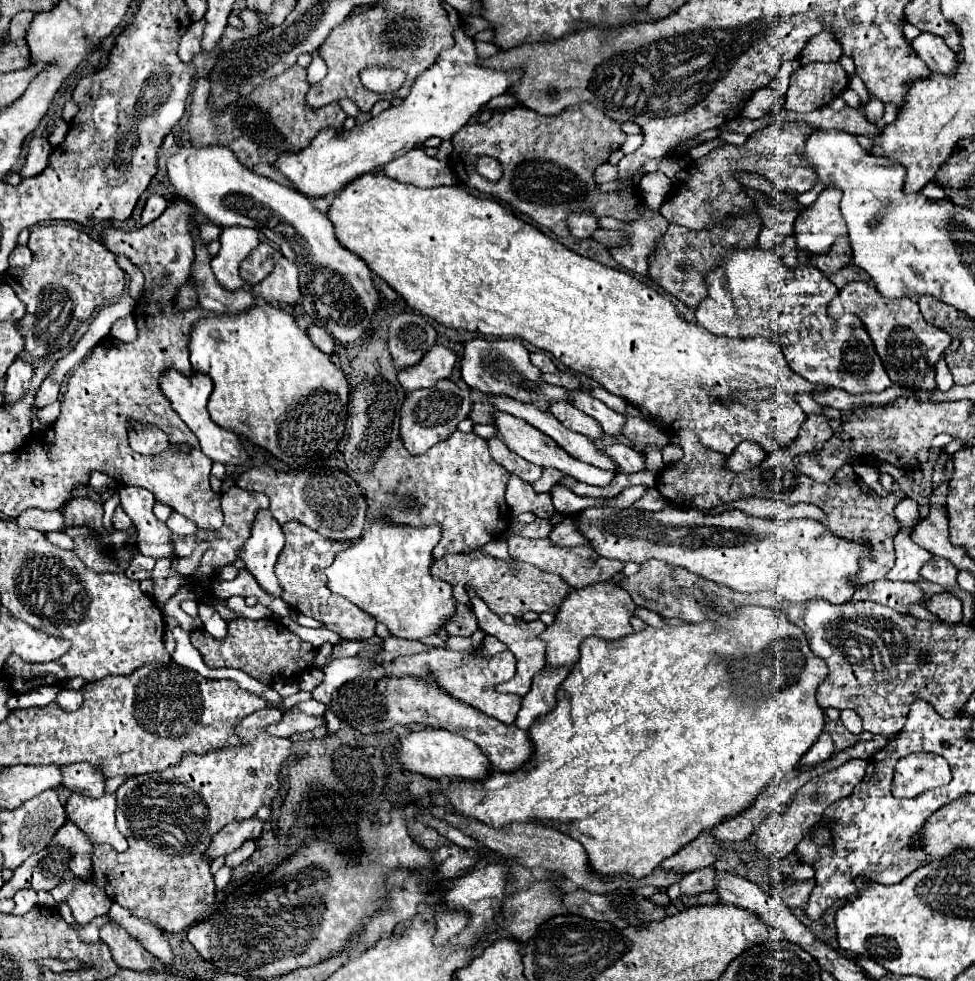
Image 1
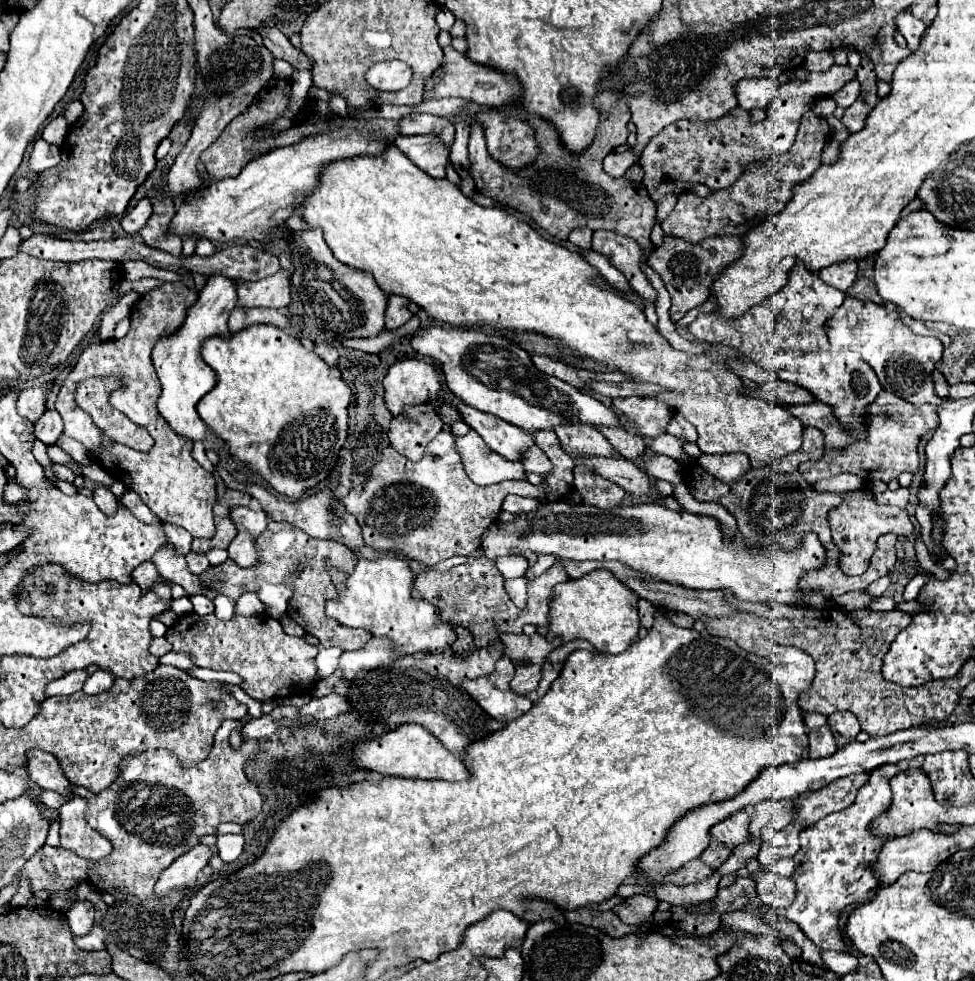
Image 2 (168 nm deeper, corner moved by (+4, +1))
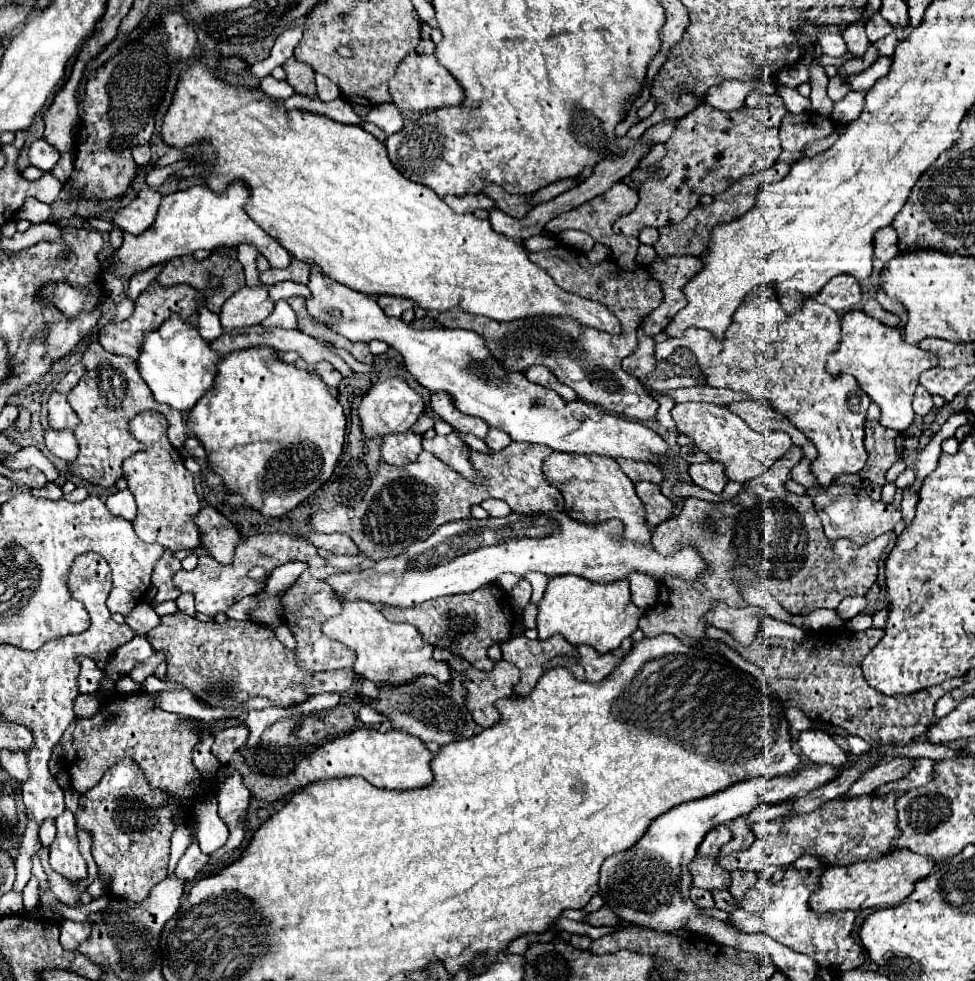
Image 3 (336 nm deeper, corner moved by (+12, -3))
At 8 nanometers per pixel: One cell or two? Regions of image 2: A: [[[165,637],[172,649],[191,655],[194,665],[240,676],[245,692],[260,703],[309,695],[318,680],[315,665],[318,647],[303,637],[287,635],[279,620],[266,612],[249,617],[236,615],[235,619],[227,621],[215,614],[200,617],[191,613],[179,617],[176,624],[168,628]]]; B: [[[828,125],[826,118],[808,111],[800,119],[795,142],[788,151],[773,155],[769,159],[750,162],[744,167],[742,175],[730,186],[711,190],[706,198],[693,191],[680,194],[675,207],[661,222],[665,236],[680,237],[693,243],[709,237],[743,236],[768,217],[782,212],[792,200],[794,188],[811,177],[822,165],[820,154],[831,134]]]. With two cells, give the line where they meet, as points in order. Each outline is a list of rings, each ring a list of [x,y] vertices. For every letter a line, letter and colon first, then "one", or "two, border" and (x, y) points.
A: one
B: one

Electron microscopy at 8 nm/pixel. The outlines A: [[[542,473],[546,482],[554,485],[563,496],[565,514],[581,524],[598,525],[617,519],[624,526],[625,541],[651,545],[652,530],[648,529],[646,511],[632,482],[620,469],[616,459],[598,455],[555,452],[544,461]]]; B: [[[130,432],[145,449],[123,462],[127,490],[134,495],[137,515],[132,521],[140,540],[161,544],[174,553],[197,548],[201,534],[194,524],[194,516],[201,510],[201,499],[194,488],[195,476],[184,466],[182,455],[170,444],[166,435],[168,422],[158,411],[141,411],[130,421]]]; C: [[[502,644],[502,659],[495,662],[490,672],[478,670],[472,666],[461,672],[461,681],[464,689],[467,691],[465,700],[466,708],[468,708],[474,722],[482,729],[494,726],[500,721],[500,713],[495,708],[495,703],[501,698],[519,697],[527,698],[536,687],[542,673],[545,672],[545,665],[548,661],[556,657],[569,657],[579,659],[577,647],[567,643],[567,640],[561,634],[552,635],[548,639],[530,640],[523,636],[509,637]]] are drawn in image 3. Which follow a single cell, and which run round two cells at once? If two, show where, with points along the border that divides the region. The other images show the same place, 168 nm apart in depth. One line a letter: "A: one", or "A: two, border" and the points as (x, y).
A: one
B: one
C: two, border (502, 659), (510, 661), (519, 670), (519, 680), (513, 688), (514, 695)

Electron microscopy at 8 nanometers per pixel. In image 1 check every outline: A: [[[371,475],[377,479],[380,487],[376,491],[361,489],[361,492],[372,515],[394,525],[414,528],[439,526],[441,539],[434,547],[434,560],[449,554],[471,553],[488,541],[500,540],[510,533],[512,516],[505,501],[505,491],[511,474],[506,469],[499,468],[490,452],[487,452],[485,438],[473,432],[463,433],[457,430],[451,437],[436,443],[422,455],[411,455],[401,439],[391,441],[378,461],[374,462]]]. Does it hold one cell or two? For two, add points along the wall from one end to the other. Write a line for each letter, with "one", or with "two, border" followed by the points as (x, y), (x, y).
A: one

